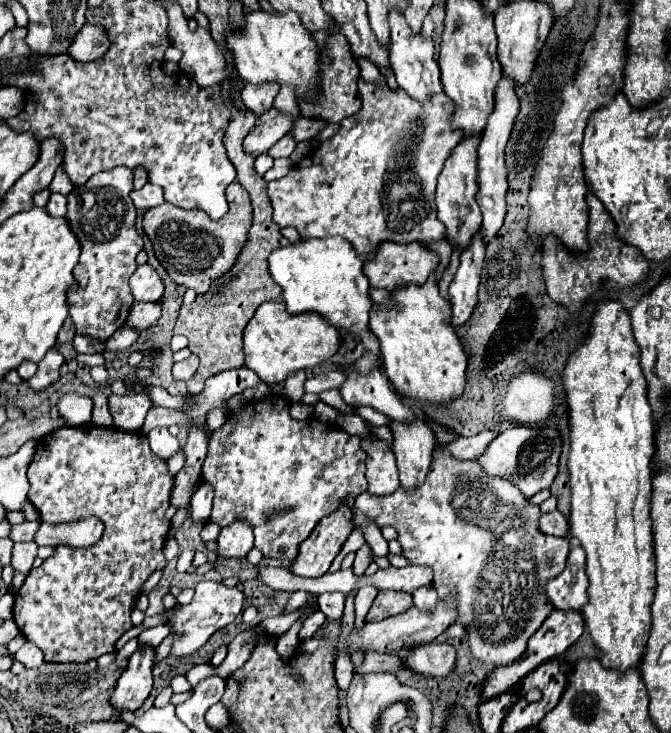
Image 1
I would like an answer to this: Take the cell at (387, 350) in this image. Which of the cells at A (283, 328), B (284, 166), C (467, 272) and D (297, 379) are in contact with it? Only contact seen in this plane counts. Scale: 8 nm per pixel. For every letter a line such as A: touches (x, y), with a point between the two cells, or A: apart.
A: apart
B: apart
C: touches (450, 315)
D: apart

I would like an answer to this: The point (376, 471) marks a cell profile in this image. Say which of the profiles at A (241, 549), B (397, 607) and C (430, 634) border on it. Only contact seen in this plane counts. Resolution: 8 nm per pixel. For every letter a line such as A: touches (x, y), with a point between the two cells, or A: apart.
A: apart
B: apart
C: apart

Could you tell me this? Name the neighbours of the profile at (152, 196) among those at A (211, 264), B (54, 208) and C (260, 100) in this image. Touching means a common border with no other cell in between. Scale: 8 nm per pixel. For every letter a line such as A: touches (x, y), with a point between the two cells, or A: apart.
A: touches (155, 205)
B: apart
C: apart

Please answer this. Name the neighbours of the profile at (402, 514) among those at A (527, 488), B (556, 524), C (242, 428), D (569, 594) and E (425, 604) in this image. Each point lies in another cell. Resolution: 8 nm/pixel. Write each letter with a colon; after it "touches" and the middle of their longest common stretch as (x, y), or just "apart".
A: touches (502, 478)
B: touches (546, 533)
C: touches (363, 513)
D: touches (553, 578)
E: touches (436, 592)

